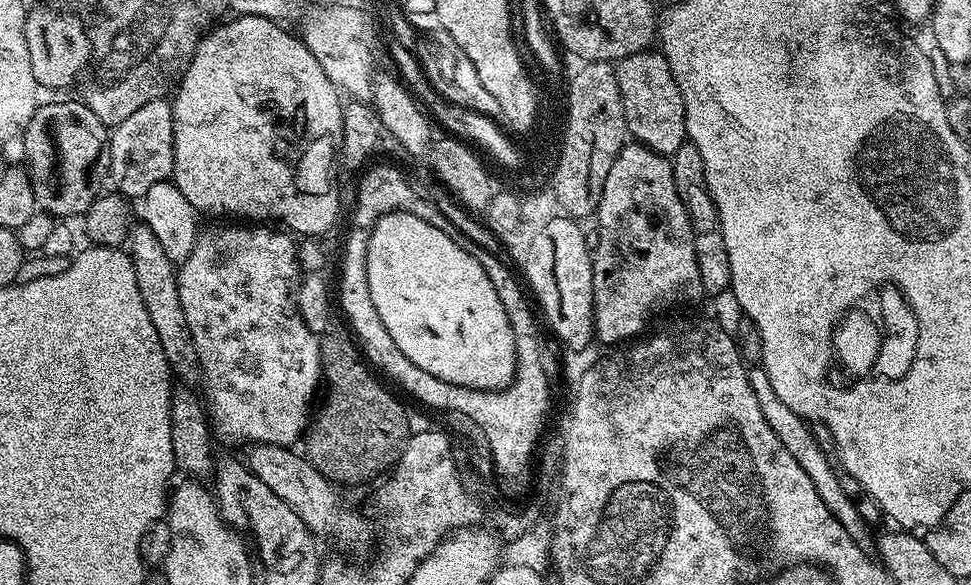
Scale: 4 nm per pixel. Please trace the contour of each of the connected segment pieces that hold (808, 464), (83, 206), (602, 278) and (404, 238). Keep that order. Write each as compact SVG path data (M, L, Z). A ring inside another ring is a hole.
M754 366L749 369L748 381L750 382L751 389L754 390L755 397L762 409L763 417L766 418L767 425L770 426L774 434L777 434L778 440L782 442L782 446L790 451L790 454L793 455L794 460L798 462L802 470L806 471L807 476L814 484L814 488L818 491L819 498L825 503L826 508L831 511L831 514L838 520L839 525L846 530L846 534L850 535L850 538L859 544L866 543L865 541L869 538L870 532L872 532L871 527L862 518L855 499L842 490L838 483L835 467L833 466L832 468L827 459L829 458L827 453L819 448L807 421L803 417L794 414L778 398L778 394L774 392L774 388L770 383L769 375L766 374L762 366Z
M79 99L56 100L53 104L41 103L34 118L24 127L24 156L28 176L34 186L37 205L53 218L83 217L89 206L101 195L104 180L100 175L106 172L106 153L108 150L109 125L101 122L98 114L90 110Z
M625 143L614 158L606 176L606 191L601 196L594 220L600 223L600 245L592 252L592 285L594 286L594 318L597 341L620 346L645 331L648 320L675 304L692 304L705 295L702 278L698 278L698 262L694 254L694 234L682 198L674 186L672 161L659 156L644 144Z
M387 212L372 225L369 234L366 270L369 274L370 295L374 300L374 310L378 310L378 315L382 318L382 326L386 326L390 338L394 338L394 346L398 346L398 350L402 350L402 354L406 354L406 358L410 358L410 362L414 362L414 366L422 366L422 370L426 370L426 374L434 374L434 378L447 384L463 388L476 388L479 392L498 392L507 388L512 379L516 377L514 334L510 330L506 310L498 298L498 290L494 290L494 282L490 282L490 278L486 278L486 270L482 270L478 258L474 258L471 251L467 247L464 249L463 246L465 247L452 232L438 230L438 226L430 226L430 222L422 222L422 218L414 218L414 214Z

